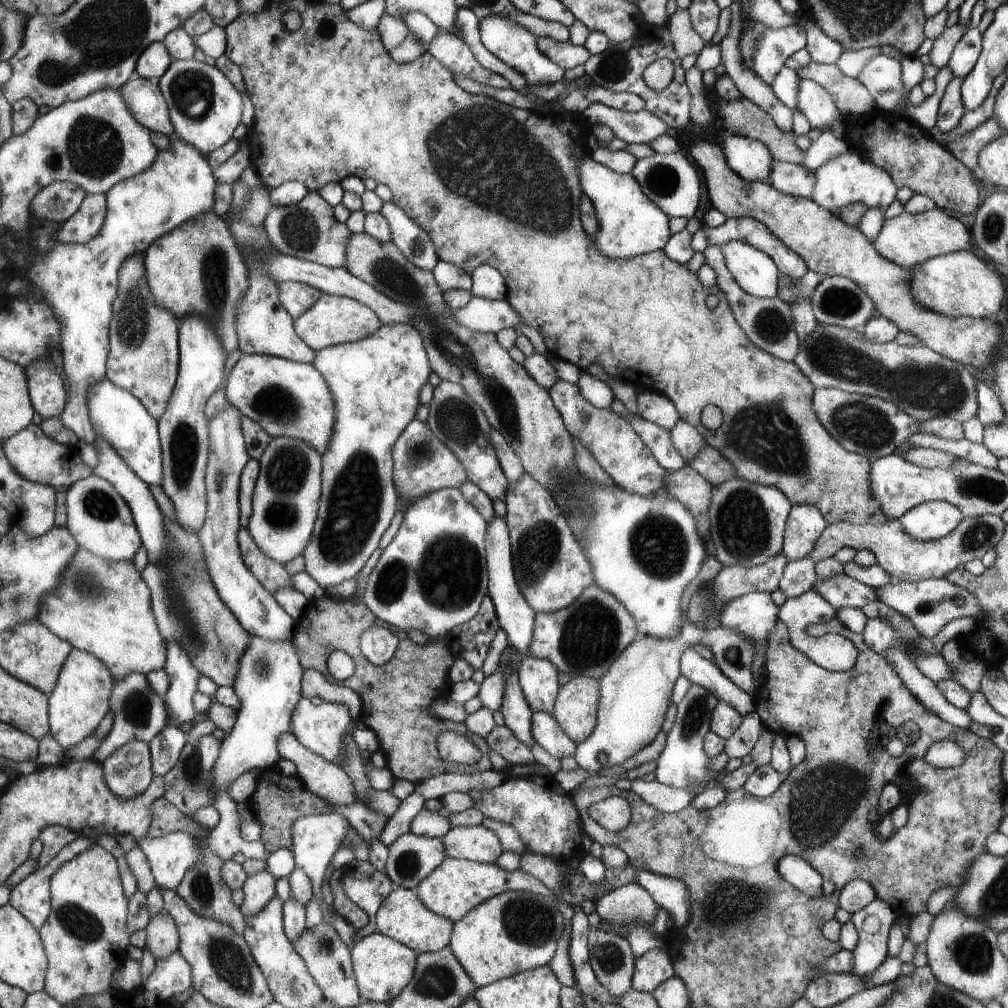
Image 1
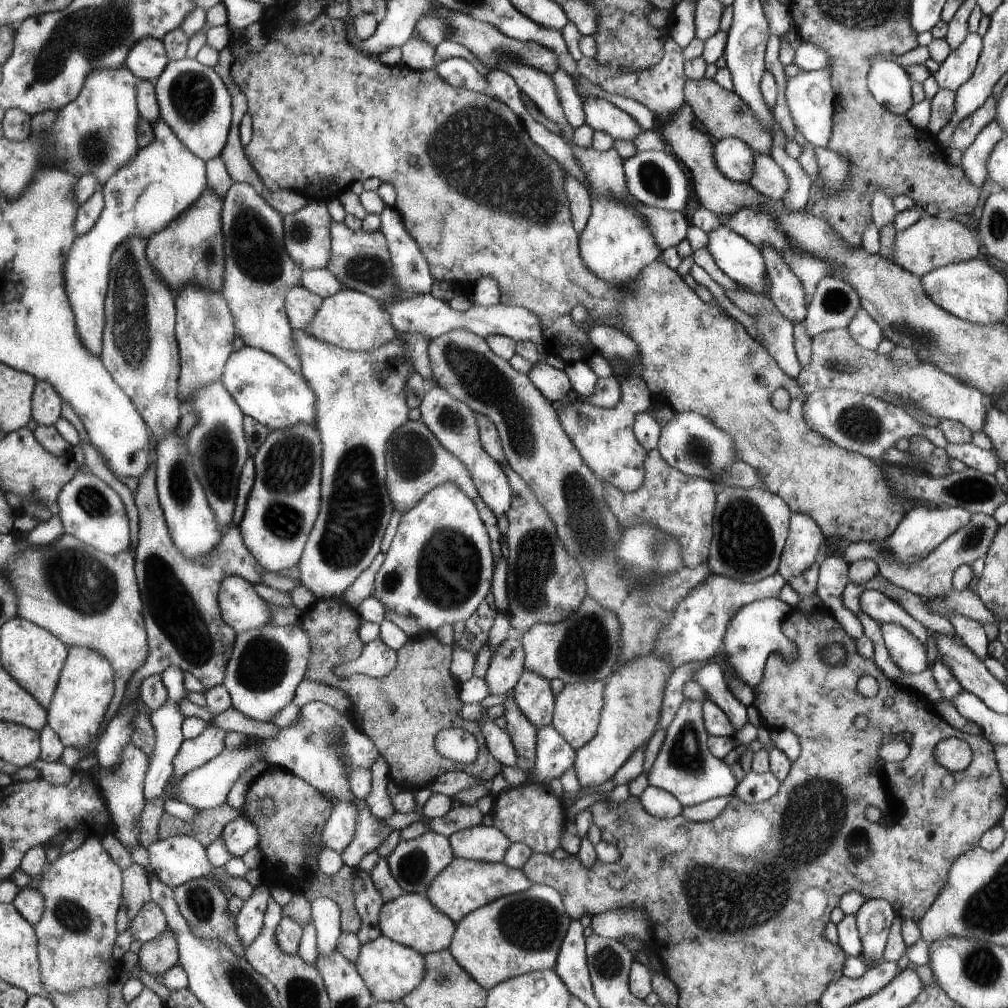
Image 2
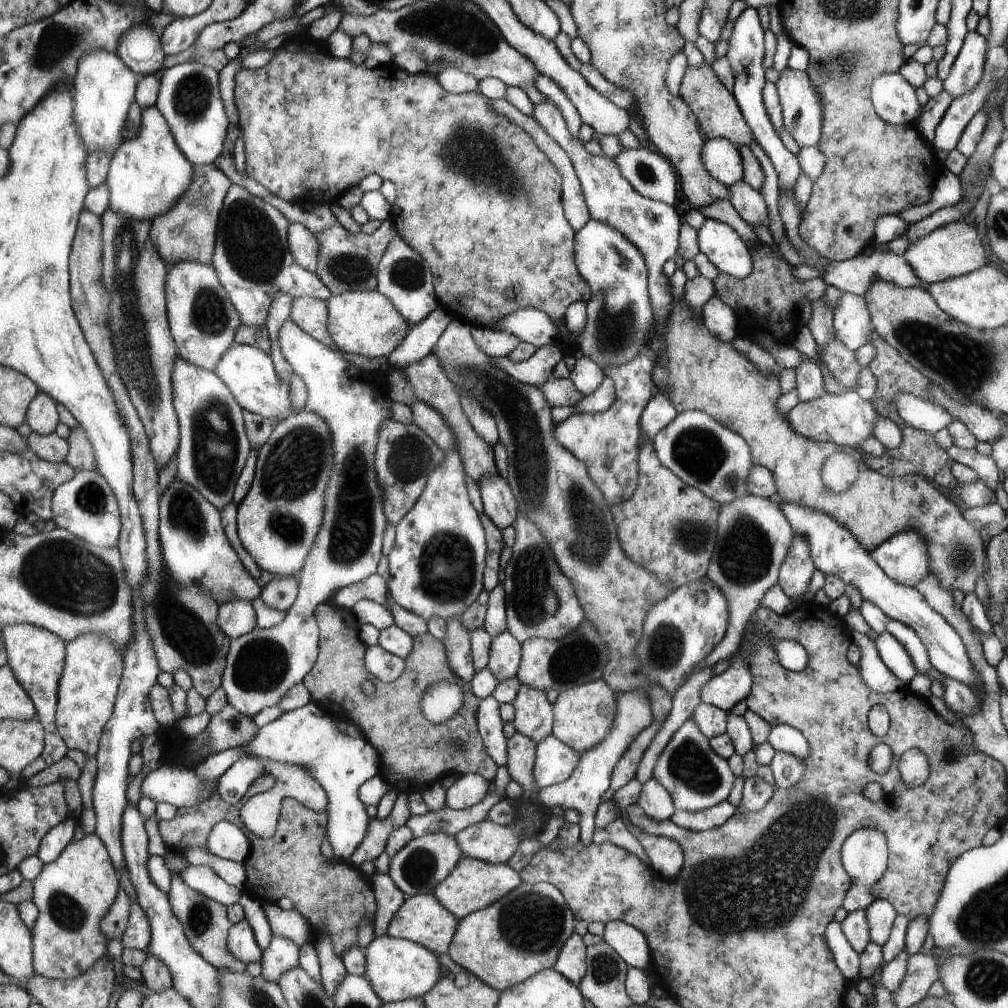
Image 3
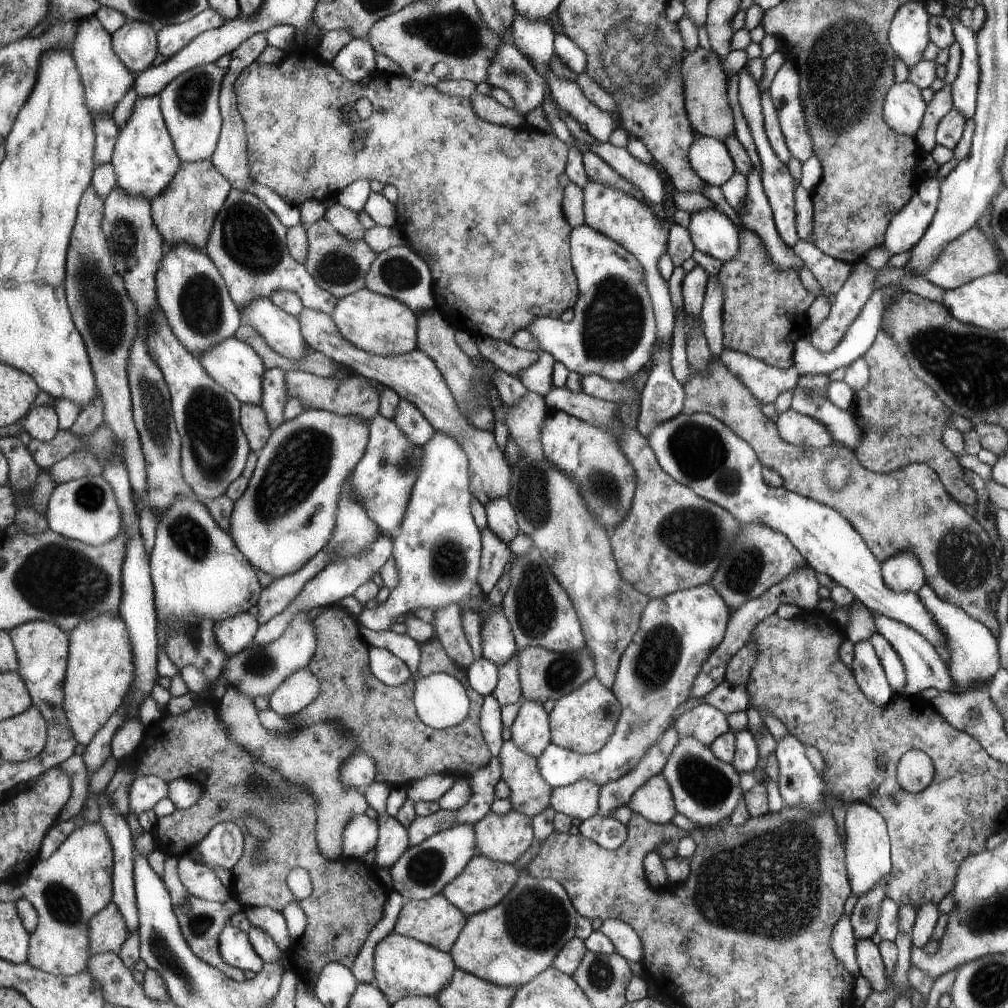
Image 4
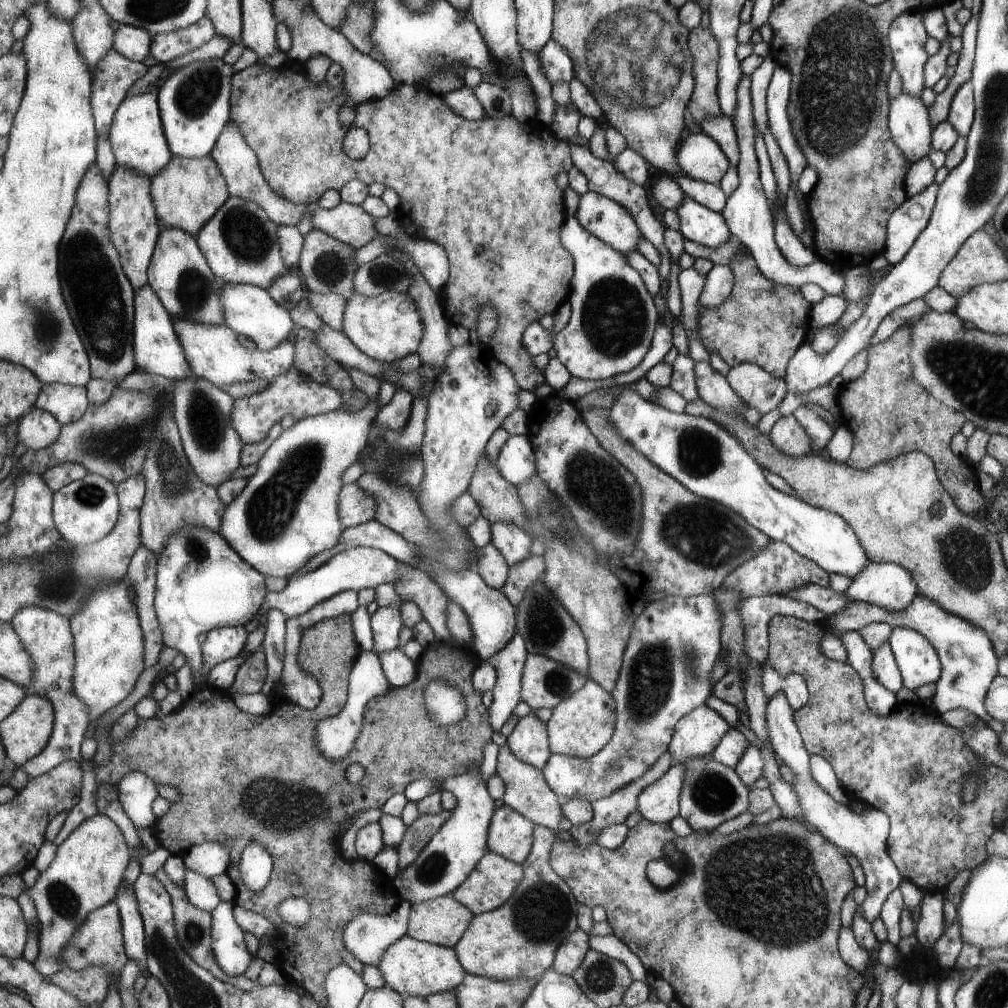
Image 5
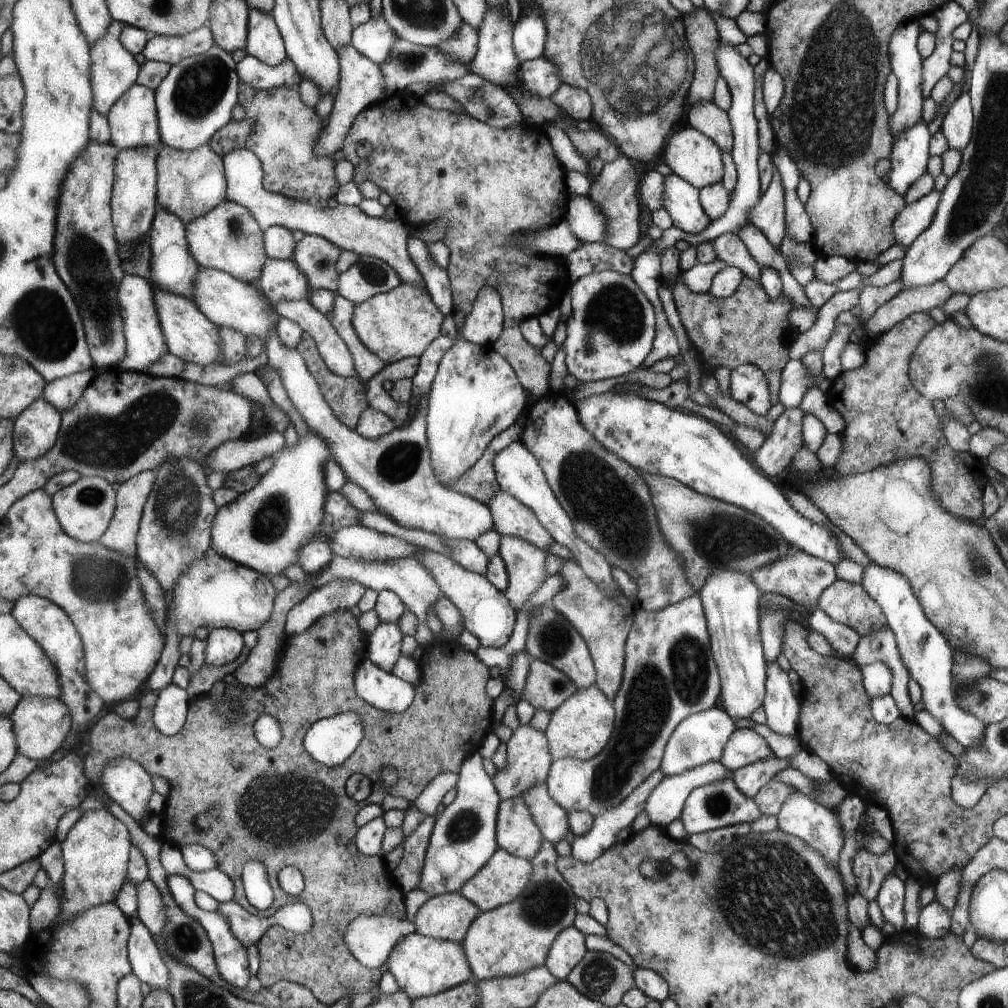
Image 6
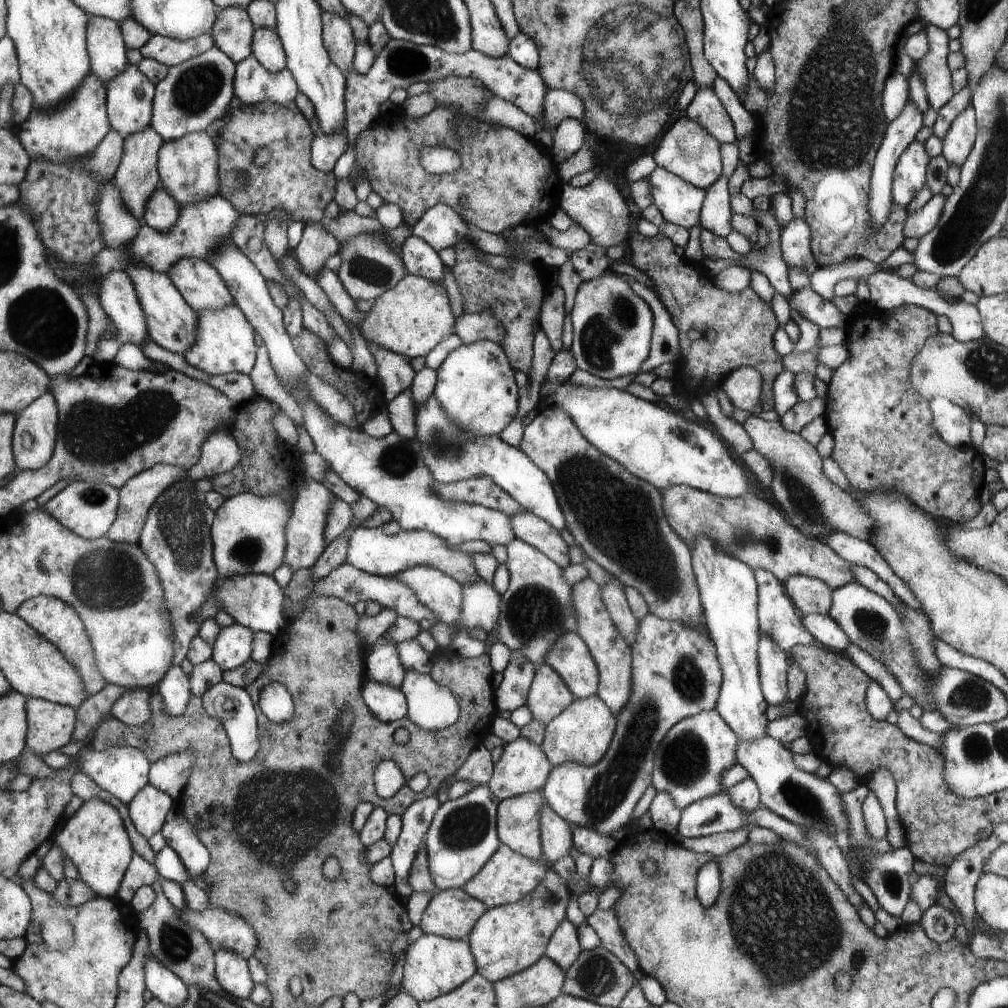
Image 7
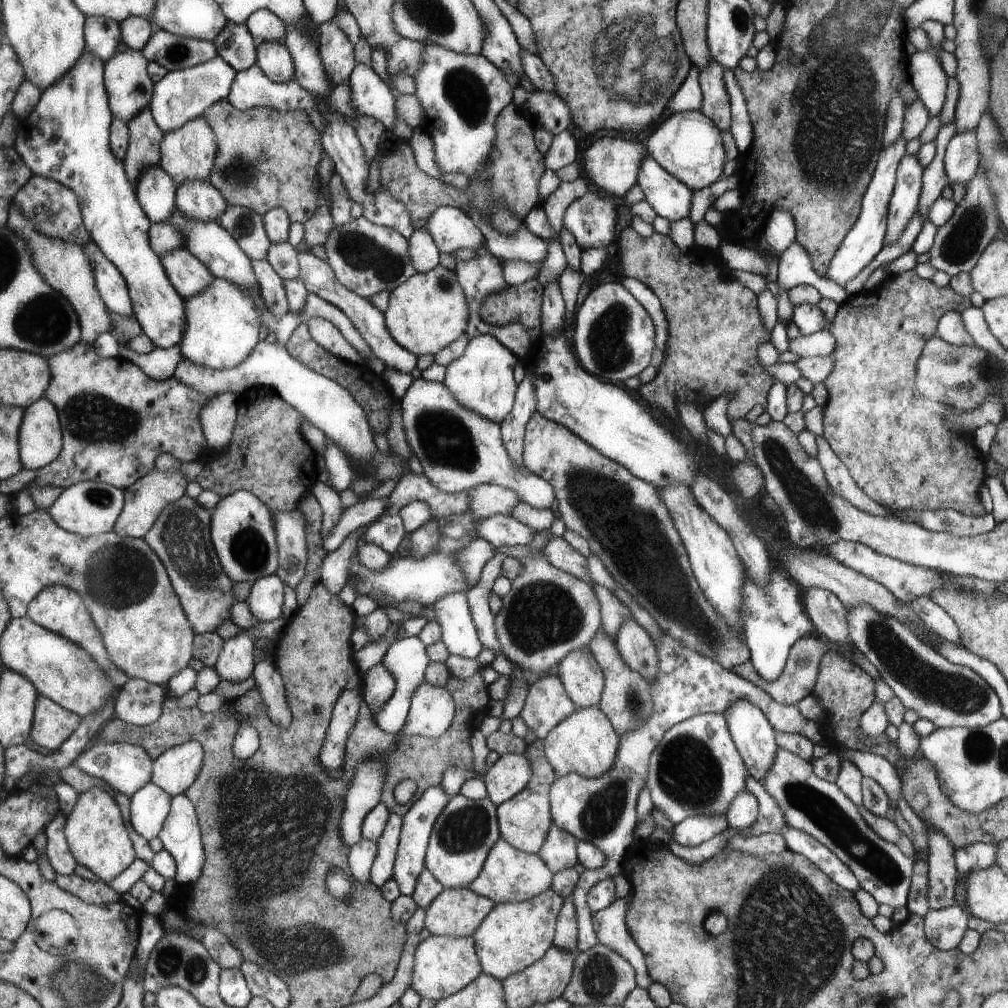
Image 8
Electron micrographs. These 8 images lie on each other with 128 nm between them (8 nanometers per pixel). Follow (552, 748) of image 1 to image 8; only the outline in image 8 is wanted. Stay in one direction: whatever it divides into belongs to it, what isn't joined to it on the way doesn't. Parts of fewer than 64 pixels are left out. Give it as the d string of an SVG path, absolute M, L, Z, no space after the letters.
M661 630L659 640L650 639L657 654L657 676L648 682L651 708L653 708L651 716L637 730L627 730L625 734L619 734L620 744L617 746L613 765L605 774L597 778L585 778L577 772L567 772L567 774L556 775L549 786L549 812L552 823L557 828L563 828L565 832L569 832L576 840L585 840L595 844L603 850L606 857L605 863L595 872L588 871L579 875L576 888L569 896L575 910L575 922L577 922L577 952L598 944L592 928L592 913L585 904L585 894L595 882L603 878L613 879L615 874L621 874L621 862L633 844L633 828L637 822L635 800L637 800L639 790L642 789L641 778L643 778L643 784L647 780L647 758L656 749L669 728L697 714L722 714L735 700L745 698L747 702L753 702L753 706L761 710L776 732L799 734L811 740L813 744L819 743L819 738L821 738L817 723L805 720L795 705L778 704L769 694L753 686L751 682L725 670L721 664L717 664L709 656L699 654L693 648L689 648L689 644L685 641L679 644L677 638L669 636L669 632L663 632L663 630Z

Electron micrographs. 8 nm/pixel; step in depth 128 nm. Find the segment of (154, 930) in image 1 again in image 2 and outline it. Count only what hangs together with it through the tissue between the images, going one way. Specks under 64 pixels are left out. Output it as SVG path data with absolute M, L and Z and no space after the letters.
M167 926L153 940L144 942L137 955L137 964L153 977L163 975L168 968L179 963L176 940Z

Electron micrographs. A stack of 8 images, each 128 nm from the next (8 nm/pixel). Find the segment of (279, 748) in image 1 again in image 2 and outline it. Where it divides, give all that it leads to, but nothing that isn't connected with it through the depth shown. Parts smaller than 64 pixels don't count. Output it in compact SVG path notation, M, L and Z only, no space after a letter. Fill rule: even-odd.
M229 707L211 720L207 725L213 725L225 730L225 732L235 731L245 735L246 737L269 738L277 732L278 726L272 722L261 722L251 720L237 712L234 708ZM353 798L352 803L358 812L357 828L354 830L354 837L340 852L340 857L343 864L355 869L365 853L375 851L393 828L373 816L363 799Z

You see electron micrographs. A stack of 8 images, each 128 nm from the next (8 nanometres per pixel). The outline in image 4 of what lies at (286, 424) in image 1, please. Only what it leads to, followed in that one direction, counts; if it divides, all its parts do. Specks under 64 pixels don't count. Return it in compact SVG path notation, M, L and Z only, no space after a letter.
M231 336L231 338L217 342L217 346L207 348L198 360L201 362L204 372L237 397L240 404L259 404L261 376L263 376L265 368L263 368L261 358L247 344L239 342Z

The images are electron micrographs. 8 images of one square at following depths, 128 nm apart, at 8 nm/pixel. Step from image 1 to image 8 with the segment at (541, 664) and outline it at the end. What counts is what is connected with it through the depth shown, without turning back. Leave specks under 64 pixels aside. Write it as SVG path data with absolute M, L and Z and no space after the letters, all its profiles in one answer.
M509 752L499 756L497 761L487 768L482 780L485 782L489 799L497 806L521 792L532 774L533 768L529 766L525 754Z

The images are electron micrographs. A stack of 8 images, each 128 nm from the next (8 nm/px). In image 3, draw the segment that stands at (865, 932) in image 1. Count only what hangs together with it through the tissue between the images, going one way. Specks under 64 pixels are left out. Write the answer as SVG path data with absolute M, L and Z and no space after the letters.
M883 899L873 900L865 909L869 942L881 947L889 937L896 913L893 906Z

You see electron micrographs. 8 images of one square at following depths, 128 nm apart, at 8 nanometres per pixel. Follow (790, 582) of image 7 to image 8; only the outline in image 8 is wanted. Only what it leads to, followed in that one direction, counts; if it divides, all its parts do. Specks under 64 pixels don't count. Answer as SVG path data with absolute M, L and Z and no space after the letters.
M809 586L801 595L801 602L817 632L823 634L830 643L848 642L845 622L847 610L839 598L815 586Z

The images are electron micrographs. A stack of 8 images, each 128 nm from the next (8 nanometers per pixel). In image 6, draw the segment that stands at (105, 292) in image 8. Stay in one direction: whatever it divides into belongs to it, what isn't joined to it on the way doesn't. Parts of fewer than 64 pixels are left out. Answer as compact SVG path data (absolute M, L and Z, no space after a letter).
M127 275L121 282L119 290L119 304L121 314L125 318L125 336L127 336L128 348L124 360L121 360L117 368L123 372L137 372L137 374L148 374L149 364L157 362L163 354L169 354L165 336L161 332L157 306L153 300L153 285L149 280L139 276Z

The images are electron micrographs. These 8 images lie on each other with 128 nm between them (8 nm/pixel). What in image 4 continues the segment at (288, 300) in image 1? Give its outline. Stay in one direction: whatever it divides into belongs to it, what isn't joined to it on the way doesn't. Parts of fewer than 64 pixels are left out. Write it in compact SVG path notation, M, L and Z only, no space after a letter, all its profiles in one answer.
M303 306L296 315L300 325L301 336L312 351L317 351L338 365L342 365L355 374L369 378L382 386L391 388L400 399L407 400L416 406L421 414L437 432L447 434L449 438L457 441L464 449L468 458L468 487L471 489L472 498L477 498L483 506L495 498L507 496L509 492L509 476L511 469L504 460L504 454L497 448L492 432L479 431L472 427L452 396L451 390L445 384L444 377L433 364L433 360L415 348L406 354L378 356L367 354L363 350L351 346L347 340L343 340L337 332L336 324L329 314L319 312L313 307Z

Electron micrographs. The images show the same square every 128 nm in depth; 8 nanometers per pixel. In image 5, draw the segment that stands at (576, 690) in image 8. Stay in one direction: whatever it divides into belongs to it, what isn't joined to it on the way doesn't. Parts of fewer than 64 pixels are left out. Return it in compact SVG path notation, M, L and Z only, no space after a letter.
M539 576L535 584L525 588L523 597L513 606L513 616L516 632L521 636L528 653L545 656L559 664L565 664L583 676L588 674L587 641L584 639L584 634L573 620L573 616L543 584L542 576Z

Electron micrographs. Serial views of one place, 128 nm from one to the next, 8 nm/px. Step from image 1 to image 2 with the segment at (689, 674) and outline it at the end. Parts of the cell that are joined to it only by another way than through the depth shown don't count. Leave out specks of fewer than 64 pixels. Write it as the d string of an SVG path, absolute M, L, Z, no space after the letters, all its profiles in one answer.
M711 662L698 667L693 680L701 685L707 700L713 701L713 704L725 712L734 733L745 726L748 722L746 706L742 705L727 688L724 683L725 674L717 663Z

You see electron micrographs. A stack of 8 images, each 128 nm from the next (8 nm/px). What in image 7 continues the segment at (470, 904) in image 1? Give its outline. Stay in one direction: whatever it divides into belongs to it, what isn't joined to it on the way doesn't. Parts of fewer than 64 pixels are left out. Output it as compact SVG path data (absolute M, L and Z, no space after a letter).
M500 844L497 851L484 867L477 872L462 888L467 896L481 901L487 908L497 907L520 900L523 895L529 895L533 888L537 887L541 878L545 875L546 862L542 860L529 859L520 854L512 852L507 846Z

